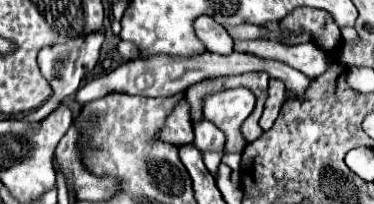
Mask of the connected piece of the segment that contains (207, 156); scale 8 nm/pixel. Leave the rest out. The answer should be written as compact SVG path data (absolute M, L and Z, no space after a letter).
M225 151L223 153L203 153L203 159L205 159L205 167L209 169L209 173L213 175L213 177L217 177L217 167L219 167L219 163L221 163L221 157L225 155Z

